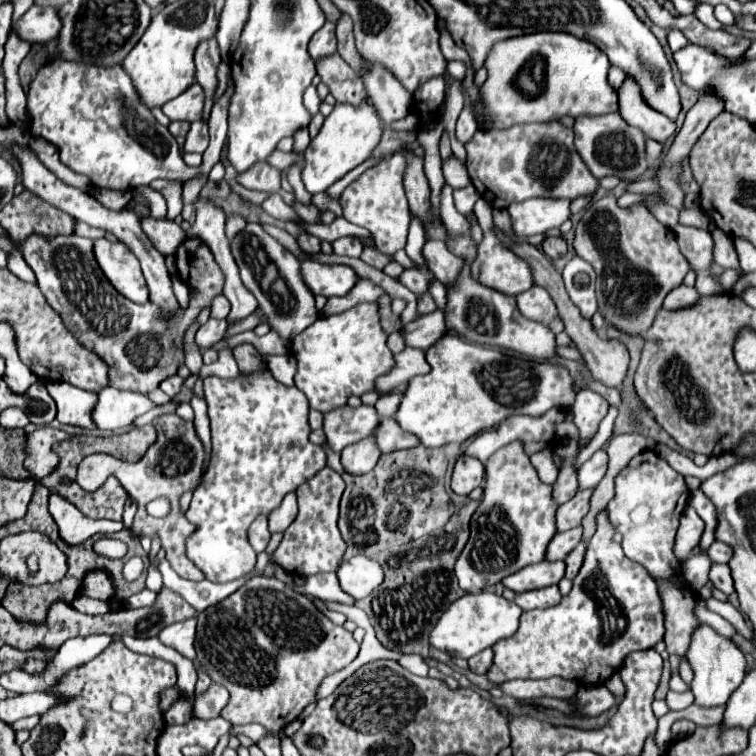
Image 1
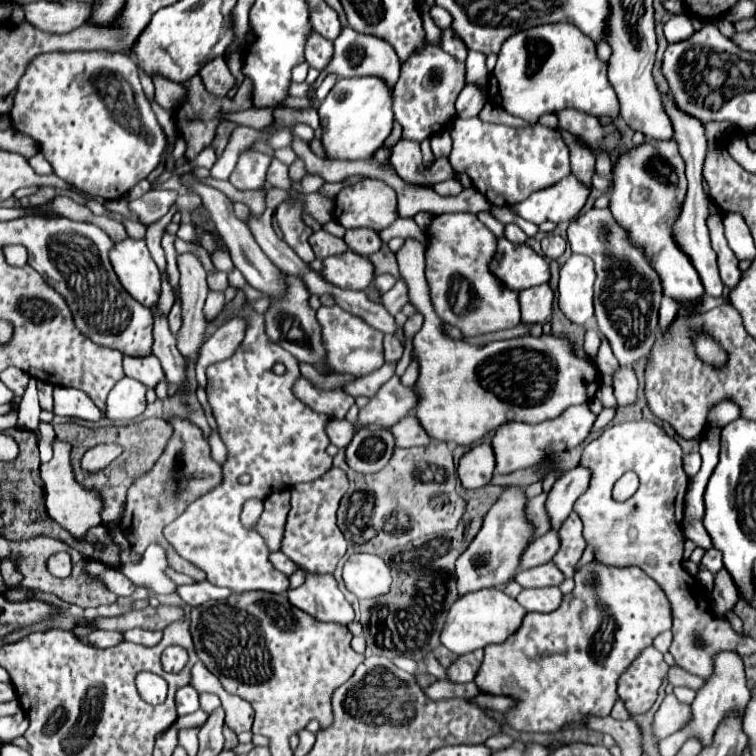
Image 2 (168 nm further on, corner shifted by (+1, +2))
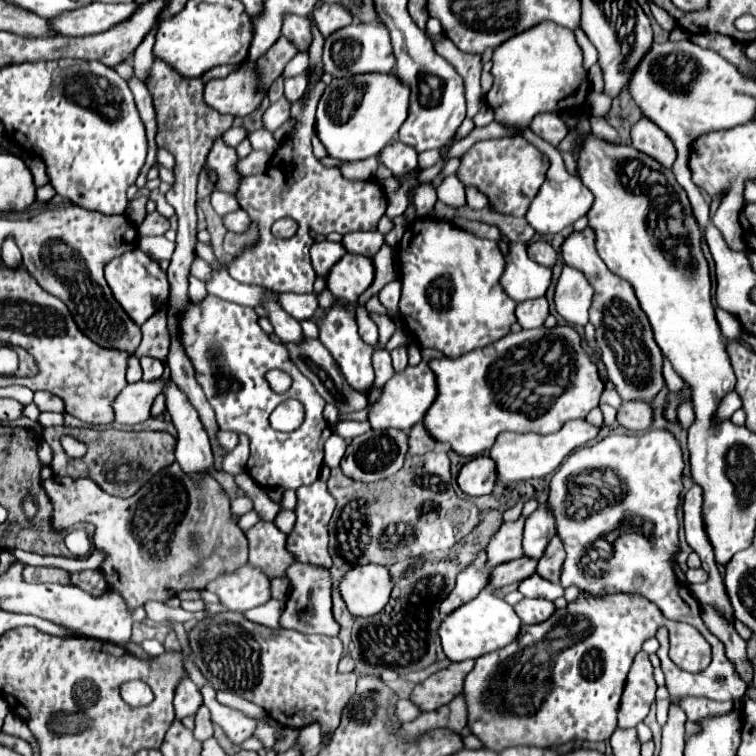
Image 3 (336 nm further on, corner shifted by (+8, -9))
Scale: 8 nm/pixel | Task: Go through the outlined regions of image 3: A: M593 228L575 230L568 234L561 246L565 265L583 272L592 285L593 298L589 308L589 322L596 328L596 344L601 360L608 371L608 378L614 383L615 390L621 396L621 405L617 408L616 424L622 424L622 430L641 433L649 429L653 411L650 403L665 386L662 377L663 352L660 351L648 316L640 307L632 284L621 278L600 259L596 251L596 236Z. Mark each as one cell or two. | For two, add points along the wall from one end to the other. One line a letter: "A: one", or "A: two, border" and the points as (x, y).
A: two, border (622, 401), (624, 399), (636, 398), (649, 403)

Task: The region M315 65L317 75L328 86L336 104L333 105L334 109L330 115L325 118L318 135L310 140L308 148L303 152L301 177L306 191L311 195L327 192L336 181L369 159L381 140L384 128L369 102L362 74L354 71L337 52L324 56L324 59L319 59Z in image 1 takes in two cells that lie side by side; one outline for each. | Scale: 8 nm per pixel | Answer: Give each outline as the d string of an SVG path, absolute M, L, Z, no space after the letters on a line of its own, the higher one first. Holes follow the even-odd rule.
M337 52L324 56L324 59L319 59L315 65L317 75L328 86L329 92L336 100L335 103L360 107L360 104L369 102L362 74L354 71Z
M371 102L360 104L360 107L341 103L333 106L333 111L325 118L318 135L310 140L308 148L303 152L301 177L306 191L311 195L327 192L336 181L369 159L383 135L383 123Z

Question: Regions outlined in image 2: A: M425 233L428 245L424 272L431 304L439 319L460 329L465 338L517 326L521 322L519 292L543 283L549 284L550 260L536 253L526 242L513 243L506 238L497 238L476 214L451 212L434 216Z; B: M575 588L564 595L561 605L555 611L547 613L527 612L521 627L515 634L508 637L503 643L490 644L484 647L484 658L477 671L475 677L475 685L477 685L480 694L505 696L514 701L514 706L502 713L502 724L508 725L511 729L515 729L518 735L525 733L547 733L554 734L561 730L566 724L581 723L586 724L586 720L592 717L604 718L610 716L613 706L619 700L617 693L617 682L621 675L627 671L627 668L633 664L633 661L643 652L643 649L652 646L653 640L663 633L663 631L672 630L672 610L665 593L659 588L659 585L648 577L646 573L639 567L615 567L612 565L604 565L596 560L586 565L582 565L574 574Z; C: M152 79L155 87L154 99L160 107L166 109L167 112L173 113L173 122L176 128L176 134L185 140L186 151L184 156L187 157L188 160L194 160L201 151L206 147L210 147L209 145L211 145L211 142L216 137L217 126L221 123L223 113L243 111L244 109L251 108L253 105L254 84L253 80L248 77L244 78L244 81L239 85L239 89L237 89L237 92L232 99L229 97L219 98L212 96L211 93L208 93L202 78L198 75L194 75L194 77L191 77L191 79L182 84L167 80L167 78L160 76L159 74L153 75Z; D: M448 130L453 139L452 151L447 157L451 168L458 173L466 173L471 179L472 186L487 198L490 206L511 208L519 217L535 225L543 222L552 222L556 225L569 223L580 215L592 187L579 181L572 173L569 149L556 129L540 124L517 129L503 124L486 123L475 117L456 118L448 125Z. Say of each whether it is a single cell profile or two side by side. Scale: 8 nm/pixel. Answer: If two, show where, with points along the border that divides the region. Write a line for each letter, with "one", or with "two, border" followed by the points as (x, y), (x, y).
A: two, border (498, 238), (497, 248), (489, 263), (490, 270), (507, 287), (518, 292)
B: one
C: two, border (182, 83), (185, 94), (173, 112)
D: two, border (571, 171), (556, 183), (535, 190), (524, 200), (510, 207)

